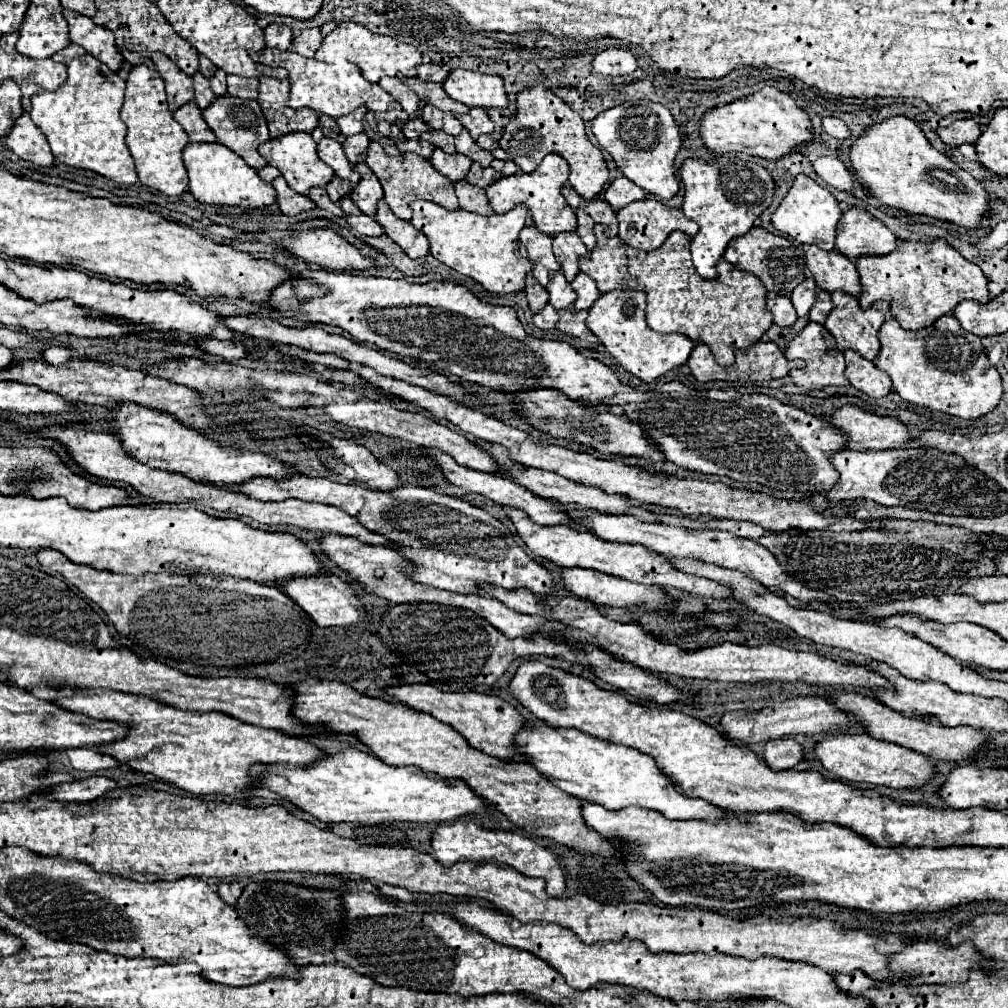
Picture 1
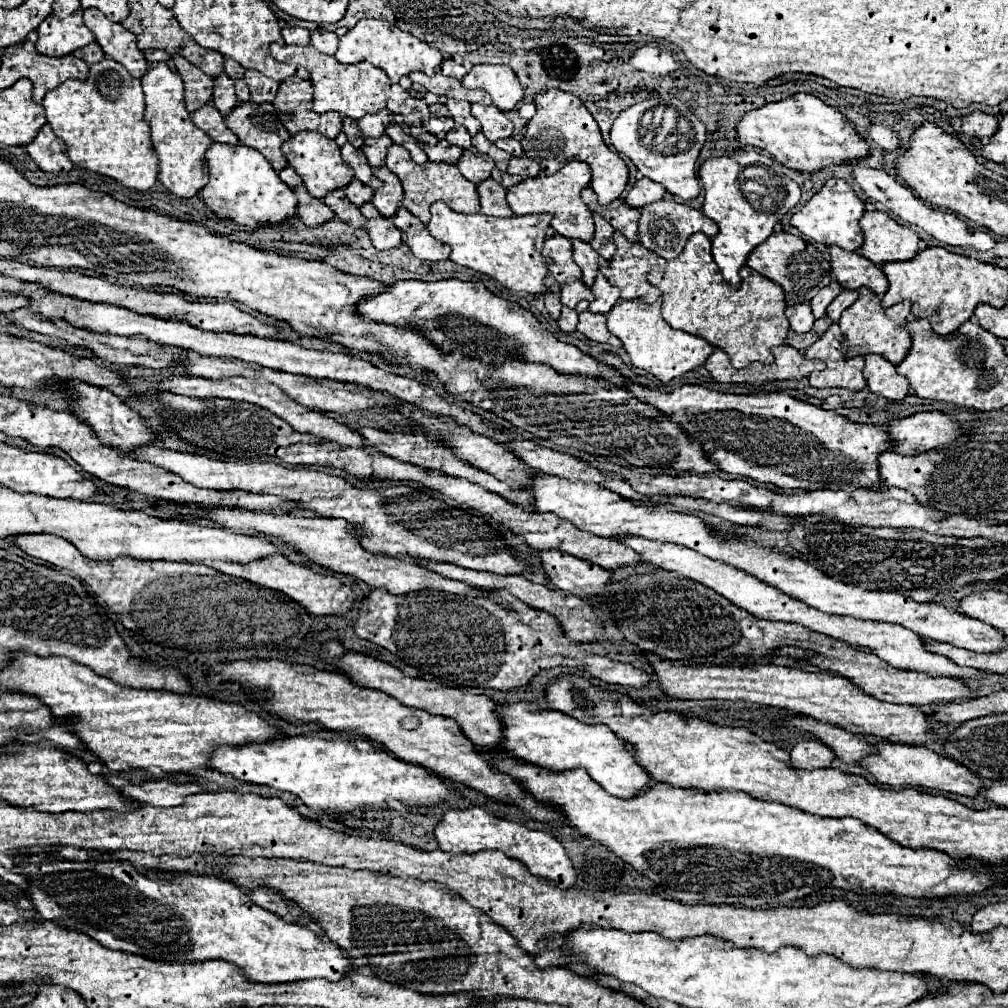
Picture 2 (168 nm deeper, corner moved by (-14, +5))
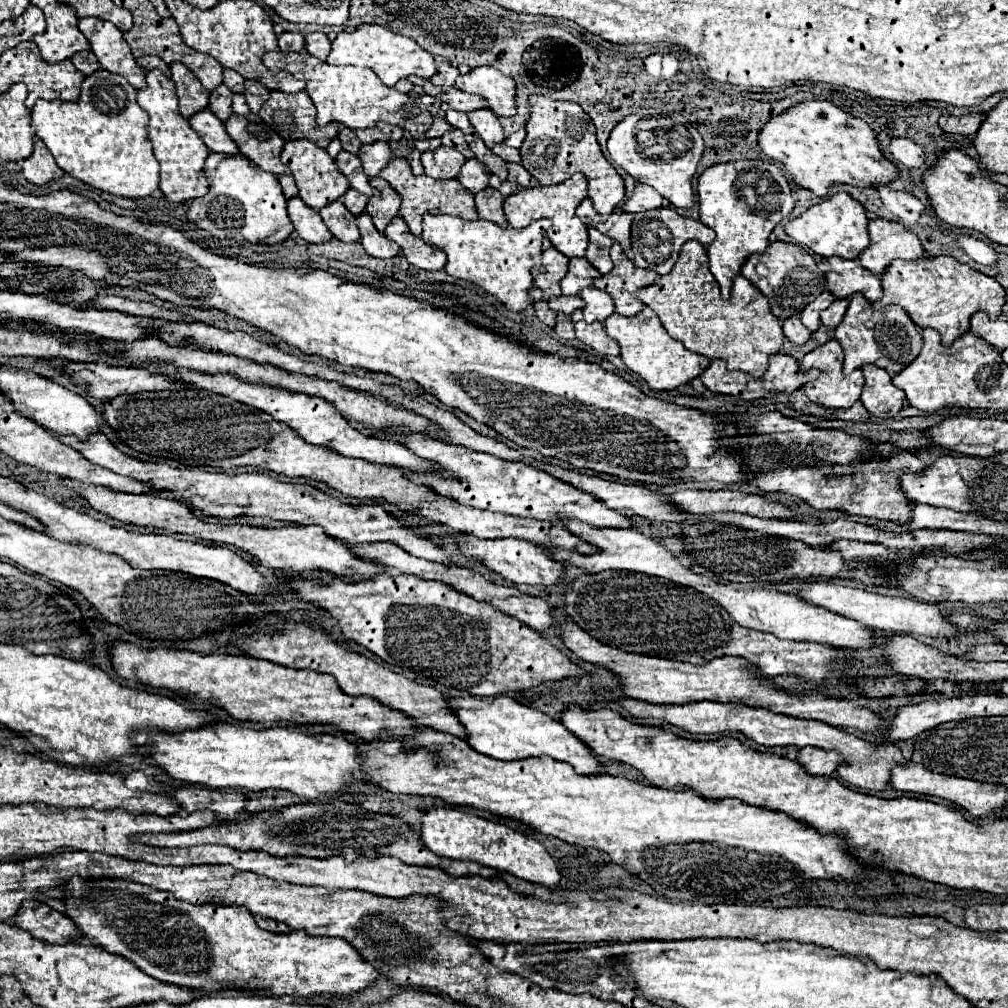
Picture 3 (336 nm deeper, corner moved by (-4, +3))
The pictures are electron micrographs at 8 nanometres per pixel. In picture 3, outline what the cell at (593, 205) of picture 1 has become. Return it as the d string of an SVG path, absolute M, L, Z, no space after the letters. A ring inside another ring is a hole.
M613 212L609 218L601 218L597 222L597 230L601 234L609 234L615 240L625 240L627 244L621 242L621 248L625 254L631 254L631 240L629 240L629 230L631 230L633 214L627 212Z

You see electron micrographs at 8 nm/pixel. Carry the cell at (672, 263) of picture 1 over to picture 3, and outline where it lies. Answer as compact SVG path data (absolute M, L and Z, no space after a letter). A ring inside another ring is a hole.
M695 240L683 244L679 260L669 276L653 286L637 290L637 300L657 312L661 324L675 340L681 340L691 352L703 354L711 360L721 358L729 370L741 370L753 378L761 378L767 370L767 360L783 346L781 320L773 318L769 300L745 282L743 276L735 278L733 298L723 300L719 286L709 270L705 246Z

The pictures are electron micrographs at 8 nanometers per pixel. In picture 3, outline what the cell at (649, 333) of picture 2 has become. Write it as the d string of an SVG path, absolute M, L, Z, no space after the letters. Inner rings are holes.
M645 308L639 316L633 318L615 312L605 320L605 330L611 338L619 342L625 366L631 372L639 374L653 390L675 390L681 384L687 384L689 380L701 376L705 366L711 364L709 358L687 350L683 342L671 338L651 308Z

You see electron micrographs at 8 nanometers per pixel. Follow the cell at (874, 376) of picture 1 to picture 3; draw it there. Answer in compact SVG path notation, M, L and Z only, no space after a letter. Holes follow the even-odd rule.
M863 366L865 386L861 402L877 418L895 418L905 404L905 392L893 386L891 376L879 366Z

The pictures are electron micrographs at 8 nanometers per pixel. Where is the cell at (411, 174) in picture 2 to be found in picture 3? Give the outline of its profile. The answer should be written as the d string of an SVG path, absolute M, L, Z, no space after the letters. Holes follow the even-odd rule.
M393 158L393 162L389 162L389 166L385 166L385 170L381 170L379 174L383 180L387 180L403 198L399 216L407 222L409 230L415 236L421 236L421 218L423 214L449 214L449 216L459 216L463 220L477 220L477 208L475 208L475 200L473 194L463 188L457 180L435 180L429 178L425 174L415 176L411 172L411 166L405 158Z

